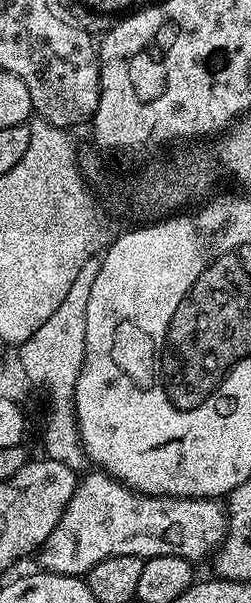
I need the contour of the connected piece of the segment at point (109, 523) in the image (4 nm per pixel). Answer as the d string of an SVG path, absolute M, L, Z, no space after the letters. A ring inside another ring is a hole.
M91 469L86 472L79 480L79 487L73 493L73 497L69 501L69 505L65 509L65 513L61 517L61 521L57 521L57 525L53 529L53 533L49 533L49 537L43 543L41 550L38 552L38 566L44 571L52 571L58 575L77 575L86 576L88 571L93 569L93 565L97 565L101 561L105 561L109 557L137 557L141 560L156 559L157 557L165 557L166 555L176 555L182 559L190 559L198 561L212 554L223 542L227 535L227 513L222 502L213 499L174 499L168 495L143 495L139 491L134 491L131 487L126 487L118 479L114 479L112 475L108 475L102 469Z

